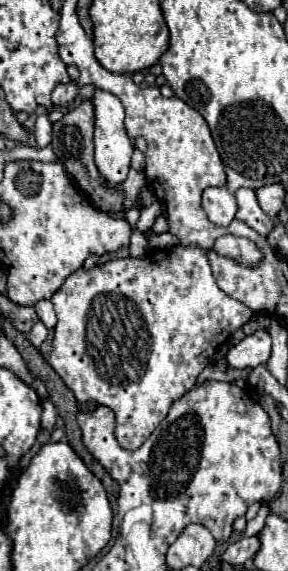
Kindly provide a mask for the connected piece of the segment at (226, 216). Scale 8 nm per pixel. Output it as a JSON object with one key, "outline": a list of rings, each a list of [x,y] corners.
{"outline":[[[207,187],[203,191],[201,201],[211,223],[229,225],[235,219],[237,213],[235,195],[231,195],[225,187]]]}

